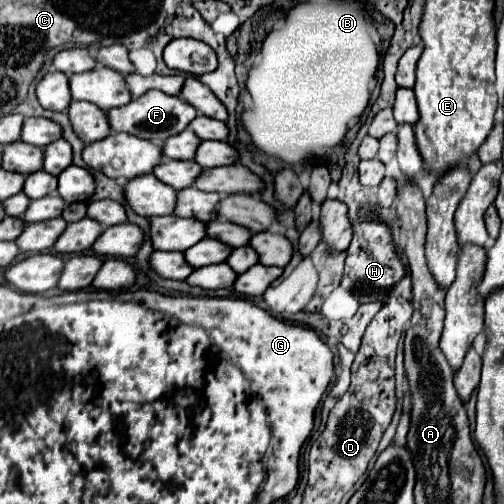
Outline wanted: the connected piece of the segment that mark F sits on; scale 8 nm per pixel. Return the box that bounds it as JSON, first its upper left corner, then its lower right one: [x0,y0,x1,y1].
[108,90,196,142]

